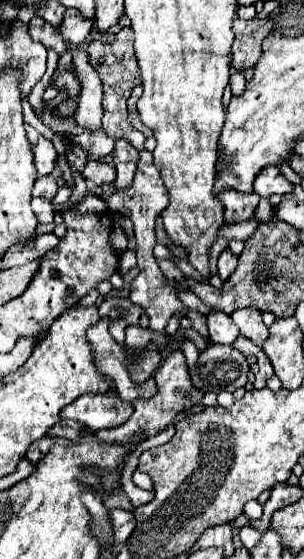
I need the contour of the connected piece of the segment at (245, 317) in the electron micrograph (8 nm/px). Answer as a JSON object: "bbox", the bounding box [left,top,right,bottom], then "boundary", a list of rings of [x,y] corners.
{"bbox":[230,309,268,347],"boundary":[[[238,309],[230,317],[236,323],[236,327],[240,329],[240,333],[246,335],[248,339],[252,339],[258,347],[266,341],[268,327],[264,325],[262,313],[258,313],[258,309]]]}

